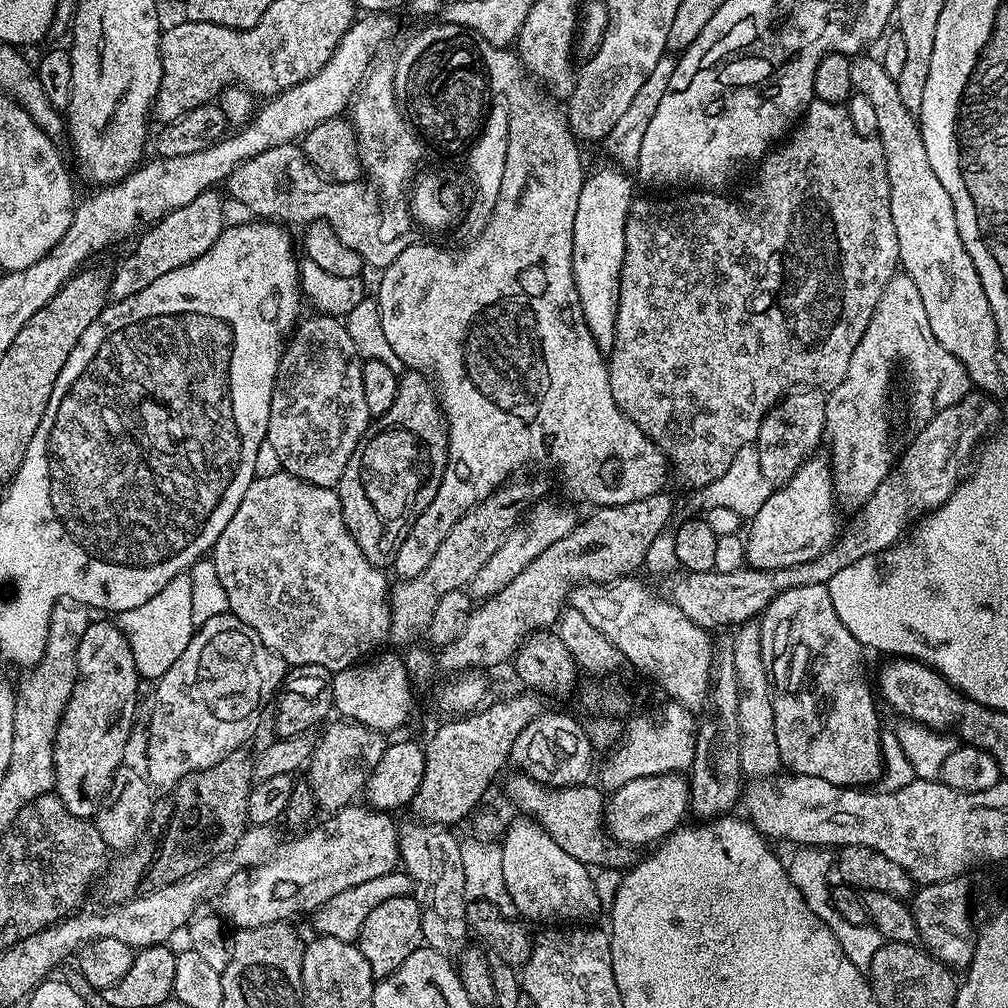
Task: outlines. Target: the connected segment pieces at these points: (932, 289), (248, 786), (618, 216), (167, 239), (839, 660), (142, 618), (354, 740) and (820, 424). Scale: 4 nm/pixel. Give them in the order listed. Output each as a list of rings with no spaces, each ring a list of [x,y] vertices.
[[[860,54],[852,60],[850,66],[850,82],[852,91],[857,96],[865,96],[874,105],[874,114],[878,114],[876,136],[879,139],[886,158],[886,178],[890,178],[890,218],[894,218],[894,234],[898,234],[899,267],[903,275],[914,278],[914,286],[918,286],[918,295],[922,298],[922,306],[926,309],[926,322],[930,322],[930,330],[934,338],[945,350],[950,350],[962,366],[966,366],[966,374],[979,391],[993,397],[999,397],[1004,388],[1004,376],[1000,373],[1000,339],[994,322],[994,314],[990,310],[990,302],[986,298],[986,290],[982,290],[982,278],[978,278],[978,270],[974,270],[974,262],[962,242],[962,234],[958,234],[958,218],[954,218],[954,202],[950,202],[950,194],[946,194],[946,186],[938,182],[938,174],[930,167],[930,158],[926,155],[926,142],[920,133],[919,119],[913,109],[902,102],[902,94],[897,80],[886,74],[884,65],[875,55]]]
[[[264,711],[260,719],[260,725],[250,737],[250,747],[236,749],[222,762],[218,762],[209,768],[203,768],[201,772],[191,772],[183,780],[177,783],[174,789],[174,797],[180,801],[180,808],[171,808],[176,811],[176,820],[172,822],[172,832],[168,832],[168,840],[164,840],[164,852],[160,852],[160,864],[156,864],[156,880],[170,880],[176,883],[179,880],[186,880],[202,871],[208,864],[214,864],[228,855],[232,848],[240,841],[242,834],[248,831],[248,799],[252,793],[254,783],[252,775],[256,769],[256,758],[278,739],[274,729],[276,717],[271,711]]]
[[[619,167],[600,168],[587,173],[574,210],[574,238],[572,239],[572,273],[580,295],[582,314],[590,334],[601,352],[611,353],[616,337],[616,315],[620,297],[620,275],[624,261],[624,231],[628,207],[634,193],[628,181],[629,173]]]
[[[209,190],[198,194],[194,202],[186,202],[186,206],[176,208],[170,214],[163,216],[147,229],[148,232],[136,244],[136,249],[121,262],[110,276],[108,294],[113,301],[125,300],[134,294],[144,292],[146,286],[150,286],[157,278],[162,278],[162,274],[170,274],[170,270],[178,270],[178,266],[186,266],[194,262],[214,242],[224,231],[226,223],[224,221],[224,203],[220,198],[219,191]]]
[[[815,584],[814,586],[802,586],[794,590],[786,590],[778,594],[770,601],[758,617],[760,633],[762,634],[762,662],[766,662],[766,670],[770,673],[772,682],[772,701],[774,702],[774,735],[778,737],[778,750],[783,767],[789,773],[797,776],[809,776],[810,778],[826,778],[826,782],[836,784],[840,788],[854,788],[857,786],[872,786],[879,781],[884,770],[884,755],[880,752],[880,716],[876,713],[877,697],[874,695],[874,688],[868,685],[864,677],[864,655],[865,649],[842,626],[842,618],[838,618],[834,610],[834,602],[830,602],[830,594],[826,584]]]
[[[187,572],[178,574],[145,602],[142,606],[134,606],[134,610],[119,613],[118,623],[120,629],[126,634],[126,642],[130,642],[130,650],[134,654],[136,669],[140,671],[145,681],[155,682],[178,662],[182,650],[190,646],[190,638],[194,625],[190,618],[190,605],[192,605],[192,592],[190,591],[190,578]]]
[[[354,720],[331,721],[326,732],[319,737],[316,748],[312,752],[306,771],[314,799],[321,809],[337,812],[348,807],[357,799],[356,795],[365,791],[370,774],[378,762],[382,762],[382,754],[386,747],[386,736],[383,732],[375,732],[364,724]]]
[[[801,387],[783,396],[771,408],[758,430],[755,447],[758,450],[758,462],[762,462],[762,474],[774,486],[785,484],[807,460],[817,455],[819,446],[825,439],[826,396],[819,388]]]

